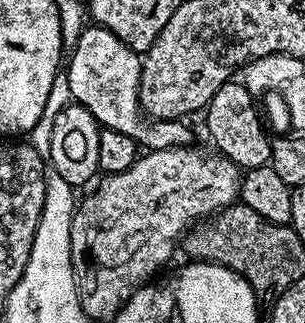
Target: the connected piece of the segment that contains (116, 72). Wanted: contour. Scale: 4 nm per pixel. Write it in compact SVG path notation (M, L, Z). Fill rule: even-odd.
M87 26L79 38L74 48L70 49L69 59L65 64L65 77L71 91L71 99L74 103L85 106L89 114L98 122L100 129L117 131L118 134L128 135L136 141L139 146L150 150L156 145L164 148L185 148L192 143L191 128L182 119L178 120L156 120L154 123L145 115L143 107L139 104L139 79L143 61L140 53L135 52L117 34L98 26Z

